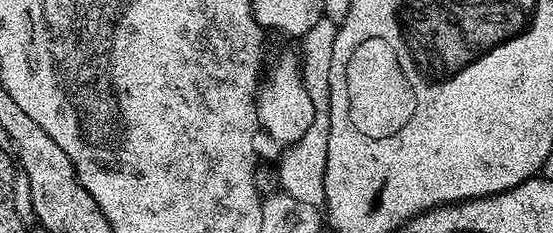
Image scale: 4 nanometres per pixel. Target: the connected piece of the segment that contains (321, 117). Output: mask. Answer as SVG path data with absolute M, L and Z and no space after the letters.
M327 17L301 38L301 68L305 91L308 92L315 108L315 118L309 129L295 145L289 146L278 158L279 188L297 199L298 202L322 206L325 199L325 159L329 151L329 127L331 126L331 96L329 95L329 63L333 59L333 39L337 39L339 25Z

